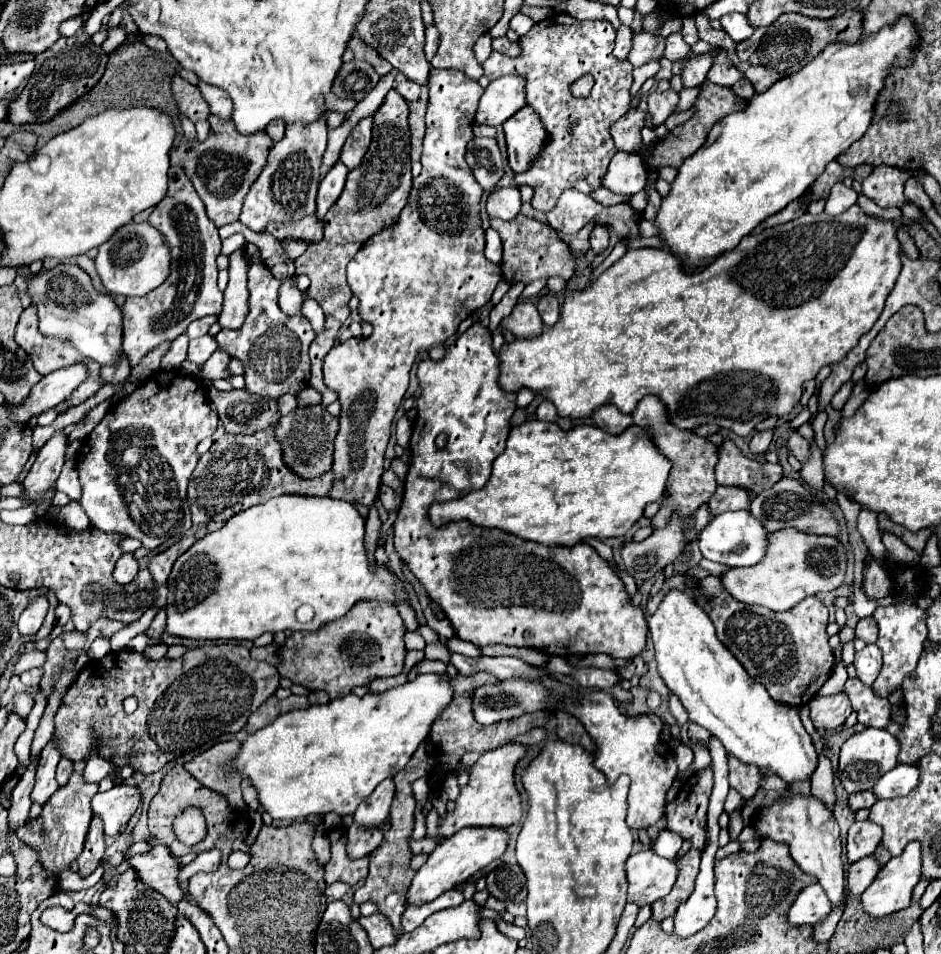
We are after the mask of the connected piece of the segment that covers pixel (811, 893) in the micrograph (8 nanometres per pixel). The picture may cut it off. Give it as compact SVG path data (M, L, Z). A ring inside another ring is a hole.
M809 885L805 887L791 909L787 911L787 921L791 927L801 927L801 925L815 925L817 921L825 919L829 915L831 901L827 899L825 891L821 885Z

